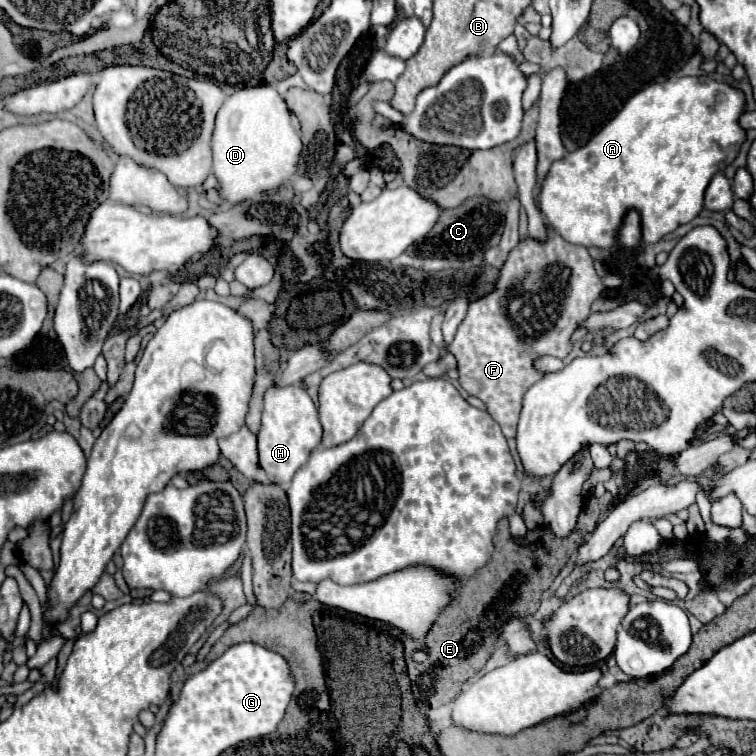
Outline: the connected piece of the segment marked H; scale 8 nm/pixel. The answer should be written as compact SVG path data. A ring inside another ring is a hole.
M272 384L264 394L262 426L258 432L258 460L272 482L288 484L292 474L308 460L308 454L320 444L322 426L318 420L318 410L308 392L298 386L278 386Z

